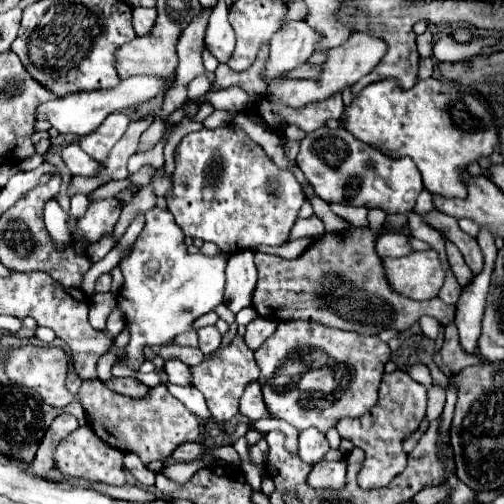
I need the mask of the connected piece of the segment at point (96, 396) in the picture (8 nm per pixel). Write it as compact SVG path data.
M91 379L83 381L81 405L91 429L100 439L112 447L139 455L145 465L149 461L165 461L179 445L201 439L199 419L179 399L175 399L165 385L153 387L143 399L131 399L109 391L103 381Z

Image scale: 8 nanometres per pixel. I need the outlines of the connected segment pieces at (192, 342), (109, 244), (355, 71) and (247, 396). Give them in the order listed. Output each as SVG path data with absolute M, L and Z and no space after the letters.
M195 329L189 331L189 333L182 333L173 341L173 343L177 343L177 345L183 345L183 347L198 347L198 335Z
M109 233L109 235L103 235L97 243L93 243L91 247L89 247L89 251L87 251L87 255L89 255L89 259L91 259L91 263L95 263L95 261L101 261L111 249L113 249L113 245L117 243L117 239L115 239L115 235L113 233Z
M351 33L351 37L343 45L331 49L319 79L293 79L293 81L285 81L281 85L271 85L267 89L267 93L271 97L281 97L291 107L303 107L303 105L307 105L311 101L327 99L329 95L337 93L337 91L343 91L343 87L353 85L363 75L367 75L383 59L383 53L387 53L387 45L383 45L383 41L379 41L379 37L371 37L369 33Z
M251 381L251 385L247 385L247 389L243 391L243 397L239 401L239 413L249 417L249 419L261 419L261 417L269 417L265 405L263 405L263 395L261 395L261 387L257 381Z

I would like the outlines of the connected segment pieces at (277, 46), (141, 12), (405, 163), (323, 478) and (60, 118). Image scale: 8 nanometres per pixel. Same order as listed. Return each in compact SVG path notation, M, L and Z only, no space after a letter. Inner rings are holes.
M303 19L285 23L271 39L269 61L265 65L263 77L283 75L299 65L303 65L319 45L319 35Z
M135 7L133 9L133 27L135 27L135 33L139 37L143 37L143 33L149 33L151 25L155 25L155 17L157 17L157 9Z
M321 127L313 133L309 133L301 141L301 151L297 155L297 165L305 173L305 177L311 181L315 193L325 199L327 203L341 203L341 205L365 205L365 207L381 207L385 213L407 213L413 209L415 198L424 189L420 172L415 169L415 163L409 157L387 157L385 153L379 153L371 145L359 141L347 129L337 127Z
M343 459L333 463L319 461L311 469L307 477L307 485L311 485L311 489L343 489L345 469L347 469L347 463Z
M135 75L135 77L123 79L115 89L103 89L103 91L91 91L91 93L73 93L73 95L67 95L67 97L51 99L51 101L39 105L37 119L49 121L51 127L55 127L59 133L73 133L73 135L83 137L87 133L95 131L103 123L103 119L107 115L111 115L113 111L129 109L129 107L135 107L143 101L149 101L163 89L165 89L165 83L159 77Z

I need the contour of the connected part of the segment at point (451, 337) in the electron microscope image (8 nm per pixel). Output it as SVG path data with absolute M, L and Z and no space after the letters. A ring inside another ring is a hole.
M455 323L445 327L445 339L443 339L443 345L439 349L439 355L441 355L443 365L447 365L451 373L459 373L463 367L477 363L477 359L473 359L469 353L463 351L459 337L457 337Z

